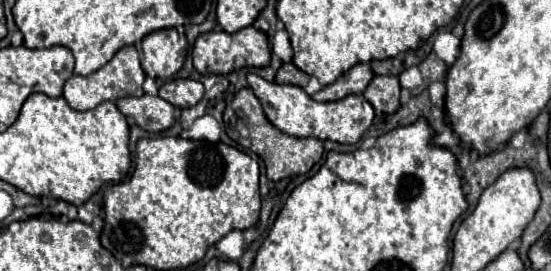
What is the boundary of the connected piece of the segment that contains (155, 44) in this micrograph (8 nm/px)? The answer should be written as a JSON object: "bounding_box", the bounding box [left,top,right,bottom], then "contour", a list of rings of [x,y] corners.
{"bounding_box":[141,28,190,78],"contour":[[[164,28],[141,41],[141,66],[150,78],[170,78],[184,64],[190,46],[180,28]]]}

